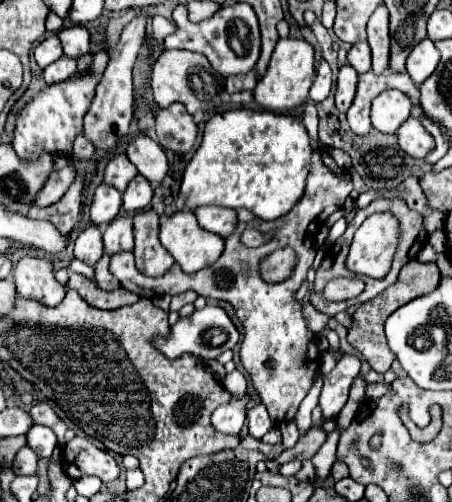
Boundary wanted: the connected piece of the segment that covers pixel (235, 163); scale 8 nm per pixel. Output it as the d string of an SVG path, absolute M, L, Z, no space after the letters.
M226 110L214 114L206 122L202 144L198 146L194 158L184 170L180 194L186 198L186 206L190 210L198 206L216 204L234 210L246 208L262 220L276 220L288 214L294 208L294 204L298 204L298 200L302 198L302 192L306 190L306 178L310 174L310 162L310 138L300 118L292 114L276 114L270 110Z

